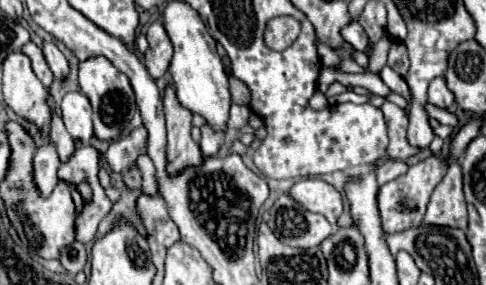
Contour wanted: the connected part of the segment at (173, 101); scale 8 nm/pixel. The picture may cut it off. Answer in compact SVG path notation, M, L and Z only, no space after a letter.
M172 85L164 91L164 115L166 115L166 129L168 129L168 171L176 173L184 167L202 163L202 151L198 143L192 141L190 129L192 129L192 111L182 107L176 91Z

